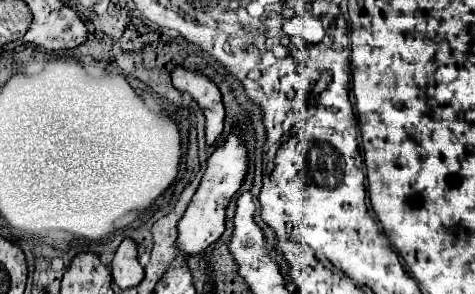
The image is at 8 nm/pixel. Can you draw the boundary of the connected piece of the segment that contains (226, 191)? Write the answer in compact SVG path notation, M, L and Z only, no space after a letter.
M234 130L228 140L218 146L212 156L208 158L208 168L202 176L202 182L192 196L184 216L178 222L178 238L176 238L176 250L180 250L184 256L196 256L202 250L206 250L210 244L214 244L224 234L224 214L230 198L240 188L242 178L246 174L248 160L246 160L246 148Z

